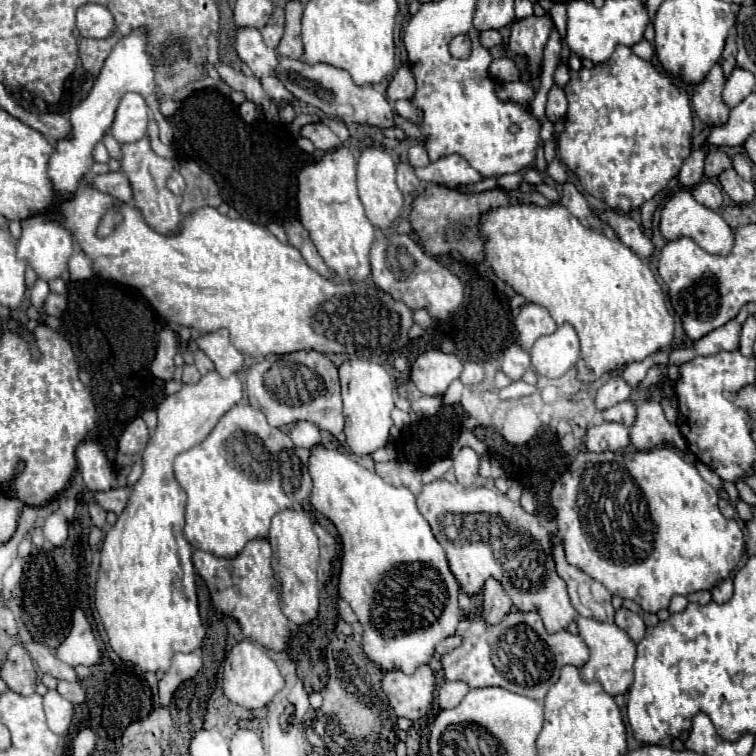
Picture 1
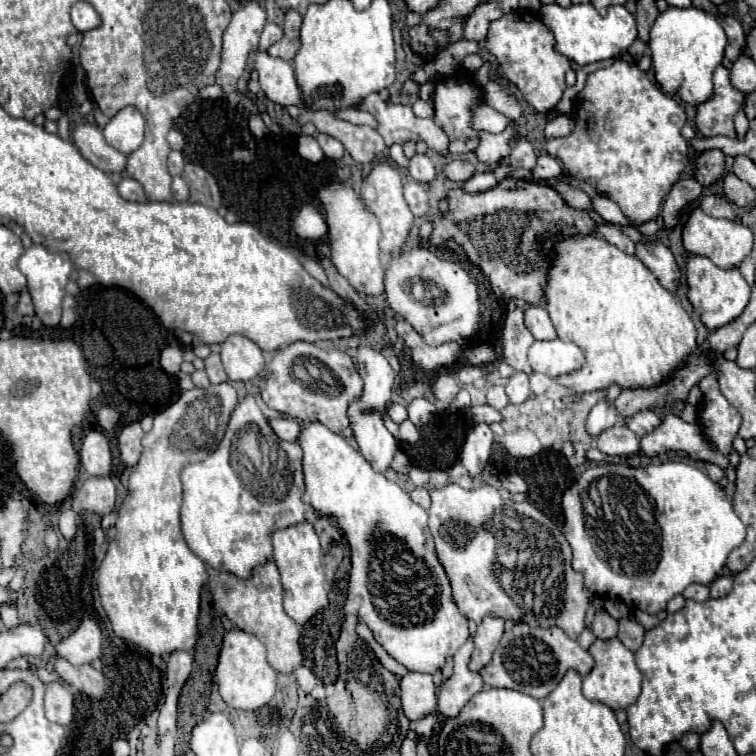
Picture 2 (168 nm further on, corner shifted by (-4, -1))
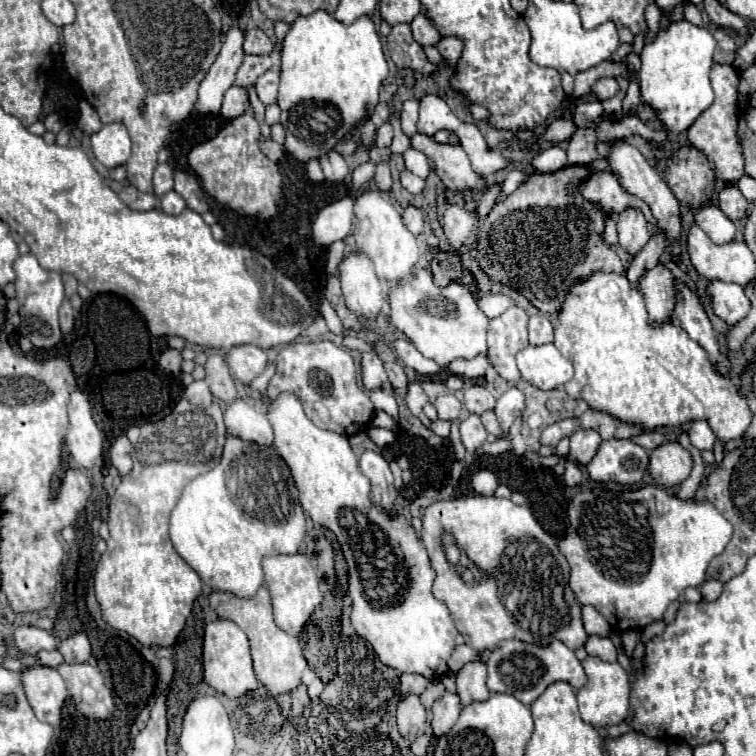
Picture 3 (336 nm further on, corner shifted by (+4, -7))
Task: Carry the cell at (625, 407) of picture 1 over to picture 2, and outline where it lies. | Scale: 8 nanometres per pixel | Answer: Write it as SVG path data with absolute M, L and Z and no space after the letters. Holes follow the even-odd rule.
M642 410L642 412L638 412L636 416L628 418L628 420L626 420L626 426L628 426L634 434L642 436L642 434L648 434L650 430L654 430L654 426L658 426L658 422L662 422L662 420L660 420L652 410Z

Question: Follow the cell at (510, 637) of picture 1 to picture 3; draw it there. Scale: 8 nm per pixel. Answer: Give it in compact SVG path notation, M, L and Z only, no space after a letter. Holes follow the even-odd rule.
M508 640L508 642L502 642L496 650L492 650L488 658L490 692L508 692L516 696L520 702L524 702L526 706L530 706L550 684L558 680L568 682L576 690L586 684L586 672L580 660L560 640L552 640L546 646L536 646L536 644L528 644L520 640Z

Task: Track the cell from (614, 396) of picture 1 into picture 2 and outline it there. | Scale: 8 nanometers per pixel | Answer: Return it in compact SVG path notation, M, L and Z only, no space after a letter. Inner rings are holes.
M600 400L592 412L588 414L588 420L586 420L586 430L590 436L598 436L600 432L612 428L614 424L618 422L618 412L614 408L612 402L606 402L606 400Z

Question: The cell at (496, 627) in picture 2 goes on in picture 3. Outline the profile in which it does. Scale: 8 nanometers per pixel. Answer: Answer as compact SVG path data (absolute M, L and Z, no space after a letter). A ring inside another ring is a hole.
M480 656L456 674L456 688L462 704L486 700L490 696L490 690L486 686L486 664L480 660Z

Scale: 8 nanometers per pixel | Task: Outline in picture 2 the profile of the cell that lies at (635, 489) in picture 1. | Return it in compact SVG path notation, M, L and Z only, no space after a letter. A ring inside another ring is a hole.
M600 462L600 464L592 464L582 476L580 480L570 486L564 496L562 496L562 510L566 516L564 522L564 536L572 548L572 566L574 570L584 574L584 584L586 588L602 598L618 598L622 600L626 606L630 606L632 610L644 610L648 614L658 614L660 610L666 608L668 600L676 594L682 594L682 590L686 586L690 586L692 582L704 584L708 586L712 580L716 580L722 574L722 568L726 564L728 554L738 548L744 538L746 538L746 526L744 522L734 514L732 504L728 500L728 496L724 494L722 488L718 488L702 470L694 468L688 462L662 462L662 464L650 464L650 466L642 466L642 468L632 468L628 464L608 464L608 462Z

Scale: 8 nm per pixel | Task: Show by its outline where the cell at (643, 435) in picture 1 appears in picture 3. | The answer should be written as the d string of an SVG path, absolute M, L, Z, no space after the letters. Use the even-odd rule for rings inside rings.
M664 442L650 452L650 476L660 486L676 486L684 482L692 472L694 460L688 450L680 446L680 442Z

